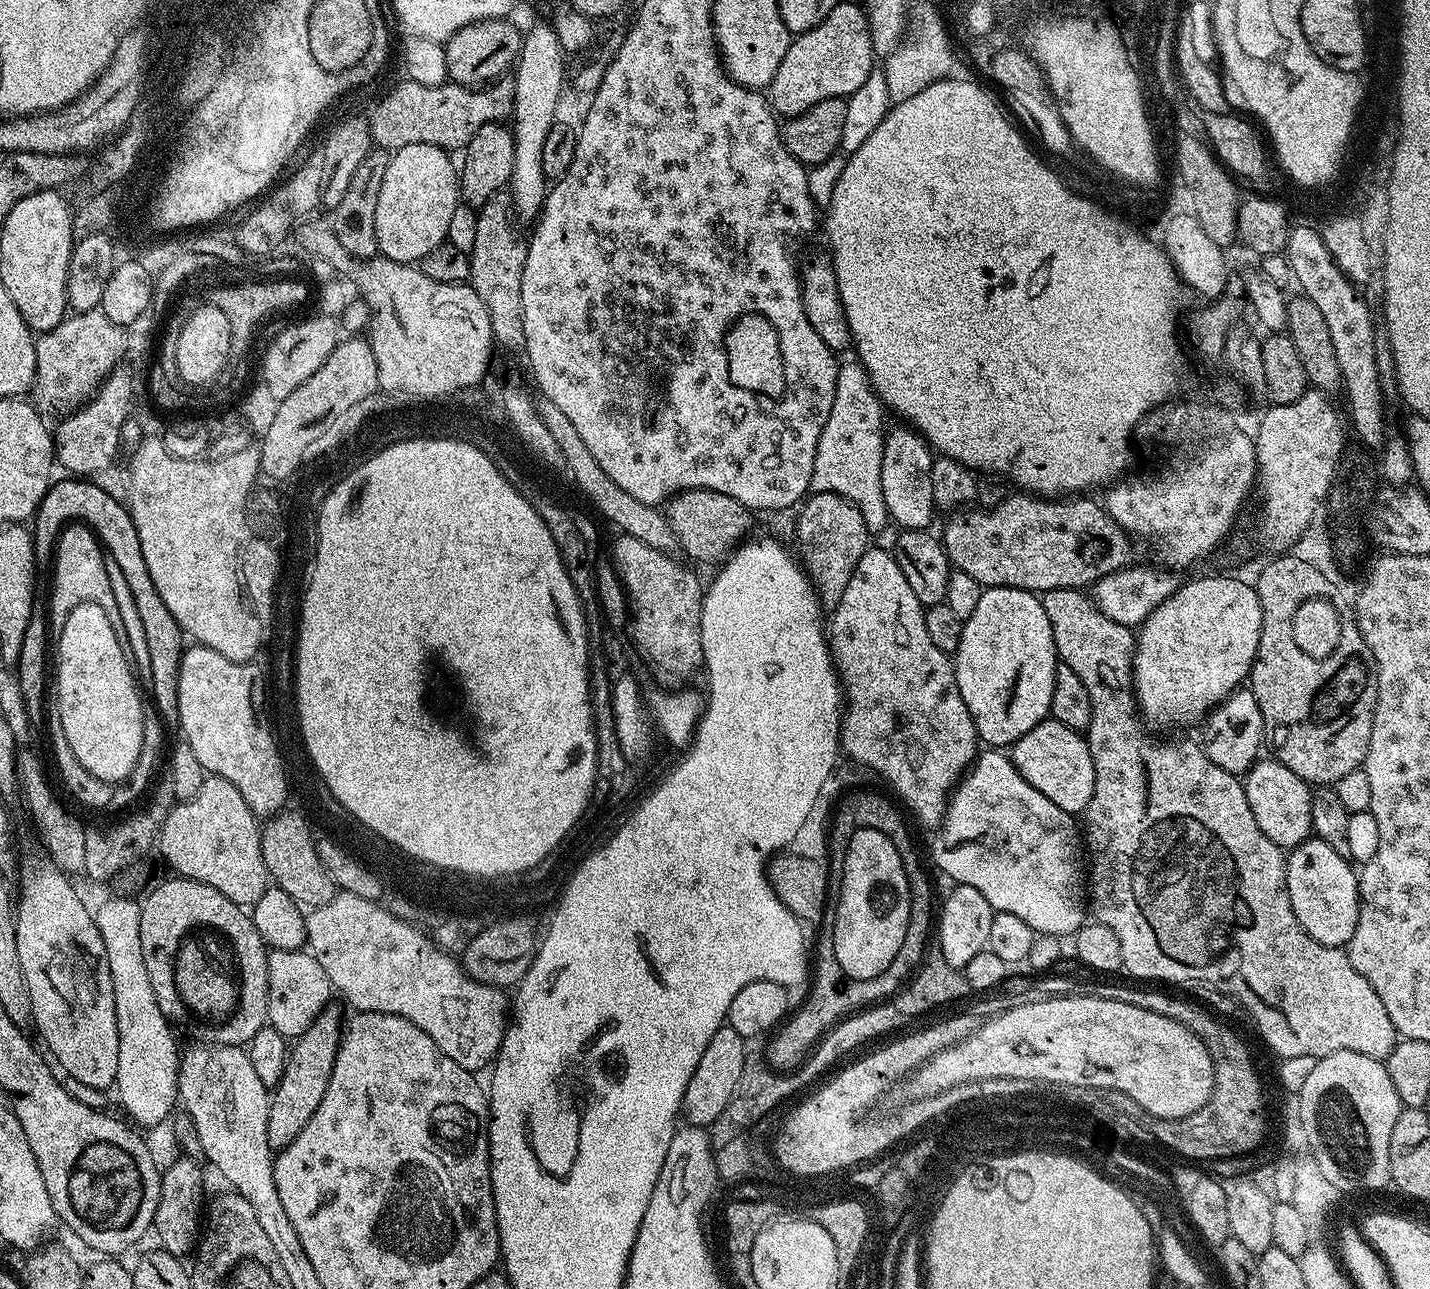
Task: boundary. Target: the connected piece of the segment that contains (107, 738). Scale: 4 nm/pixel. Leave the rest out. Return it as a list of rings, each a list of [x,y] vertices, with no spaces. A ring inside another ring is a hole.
[[[84,602],[69,611],[65,625],[58,635],[60,657],[54,660],[54,706],[60,711],[62,730],[66,730],[66,742],[74,750],[74,758],[90,774],[99,780],[123,782],[134,770],[138,754],[146,743],[144,738],[144,704],[128,665],[129,653],[120,644],[120,633],[110,627],[110,618],[102,611],[102,606],[94,602]]]

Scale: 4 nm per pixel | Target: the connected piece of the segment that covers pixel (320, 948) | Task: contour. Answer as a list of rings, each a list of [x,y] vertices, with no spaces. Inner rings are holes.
[[[340,892],[330,902],[326,902],[326,906],[318,906],[311,909],[307,913],[304,925],[308,931],[308,939],[306,941],[307,951],[312,953],[314,958],[318,958],[318,966],[322,966],[322,970],[326,970],[326,978],[330,978],[333,989],[337,993],[344,995],[344,1000],[348,1004],[353,1004],[356,1012],[385,1012],[386,1014],[398,1014],[402,1018],[406,1018],[410,1022],[414,1022],[414,1026],[418,1026],[418,1030],[426,1030],[426,1034],[430,1034],[430,1038],[434,1038],[434,1042],[438,1046],[438,1050],[442,1050],[442,1054],[446,1054],[446,1058],[454,1058],[454,1062],[458,1062],[458,1066],[462,1066],[467,1072],[479,1073],[479,1068],[487,1069],[489,1065],[495,1061],[496,1055],[500,1052],[500,1044],[504,1041],[506,1025],[510,1020],[510,1000],[508,1000],[501,989],[482,984],[477,980],[471,980],[468,973],[464,970],[463,963],[458,962],[455,955],[449,954],[437,948],[436,944],[430,937],[424,935],[419,928],[413,923],[399,920],[388,911],[387,907],[381,906],[377,901],[367,900],[366,898],[358,898],[349,892]]]

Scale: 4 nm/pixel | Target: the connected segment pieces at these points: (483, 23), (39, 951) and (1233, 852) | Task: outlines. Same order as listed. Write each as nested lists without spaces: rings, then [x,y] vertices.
[[[507,19],[480,20],[452,35],[444,44],[448,80],[465,86],[487,86],[499,81],[507,73],[504,71],[520,59],[523,33],[510,23]]]
[[[41,854],[41,856],[28,856],[24,860],[24,865],[20,868],[20,896],[18,892],[18,899],[14,904],[14,911],[16,913],[16,941],[18,942],[18,962],[22,962],[22,974],[26,974],[26,987],[30,990],[30,1002],[32,1003],[32,1023],[34,1025],[35,1031],[40,1031],[40,1036],[44,1039],[43,1047],[47,1049],[50,1053],[52,1051],[51,1059],[55,1061],[57,1065],[61,1064],[74,1079],[80,1084],[85,1084],[88,1088],[108,1088],[111,1089],[116,1083],[116,1075],[118,1074],[118,1018],[114,1014],[114,982],[110,982],[110,962],[106,962],[106,946],[102,946],[102,934],[98,934],[98,926],[96,925],[96,917],[94,915],[93,909],[87,908],[84,905],[84,900],[82,897],[76,893],[76,888],[71,884],[69,873],[64,872],[57,864],[53,864],[52,857],[47,854]]]
[[[1059,588],[1043,593],[1046,618],[1050,618],[1050,626],[1054,630],[1054,646],[1059,663],[1070,666],[1074,674],[1078,674],[1082,686],[1086,686],[1086,694],[1090,694],[1092,717],[1086,733],[1090,758],[1094,762],[1094,794],[1087,808],[1082,813],[1082,836],[1086,841],[1086,856],[1092,859],[1090,864],[1090,912],[1095,923],[1110,926],[1118,938],[1118,946],[1122,946],[1123,971],[1137,976],[1137,981],[1165,980],[1168,984],[1209,984],[1220,992],[1232,991],[1240,999],[1242,1007],[1248,1011],[1250,1019],[1256,1023],[1264,1044],[1277,1058],[1296,1055],[1329,1056],[1335,1052],[1357,1052],[1366,1054],[1366,1058],[1386,1061],[1398,1041],[1398,1033],[1394,1022],[1390,1022],[1390,1014],[1386,1014],[1386,1006],[1382,1006],[1382,998],[1374,994],[1374,986],[1354,970],[1347,951],[1344,948],[1331,948],[1306,934],[1294,914],[1294,906],[1290,906],[1290,894],[1286,882],[1285,853],[1262,830],[1258,830],[1258,822],[1254,822],[1254,814],[1250,810],[1250,802],[1246,802],[1244,785],[1241,777],[1222,770],[1222,766],[1214,766],[1199,743],[1191,744],[1184,740],[1181,744],[1155,744],[1150,737],[1144,736],[1146,725],[1136,706],[1136,693],[1132,687],[1132,657],[1136,654],[1136,636],[1133,629],[1114,622],[1114,618],[1106,618],[1102,610],[1097,608],[1096,601],[1087,591],[1078,588]]]

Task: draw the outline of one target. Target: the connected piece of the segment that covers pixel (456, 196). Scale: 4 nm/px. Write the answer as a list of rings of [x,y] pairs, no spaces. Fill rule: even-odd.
[[[407,144],[391,153],[374,215],[379,255],[399,264],[415,265],[447,241],[450,220],[462,204],[458,168],[448,156],[445,149],[429,144]]]

